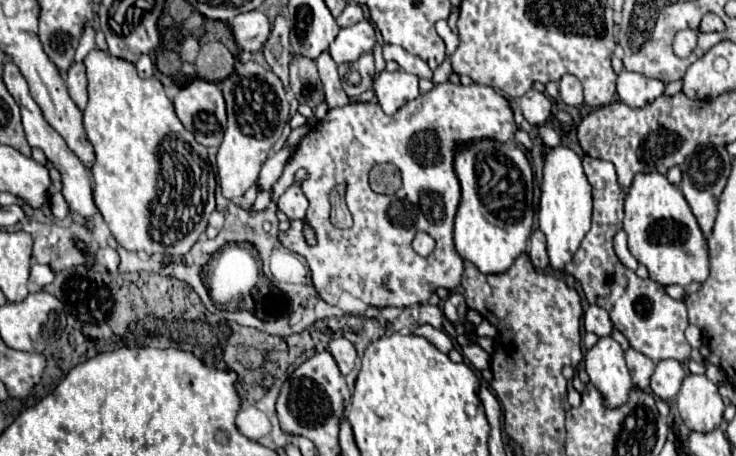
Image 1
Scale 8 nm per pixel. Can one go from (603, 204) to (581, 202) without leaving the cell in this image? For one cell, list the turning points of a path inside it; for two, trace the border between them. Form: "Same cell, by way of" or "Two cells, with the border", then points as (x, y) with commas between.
Two cells, with the border (565, 273), (565, 267), (572, 261), (573, 255), (576, 254), (584, 236), (586, 236), (591, 228), (593, 214), (592, 189), (584, 174), (583, 159)

